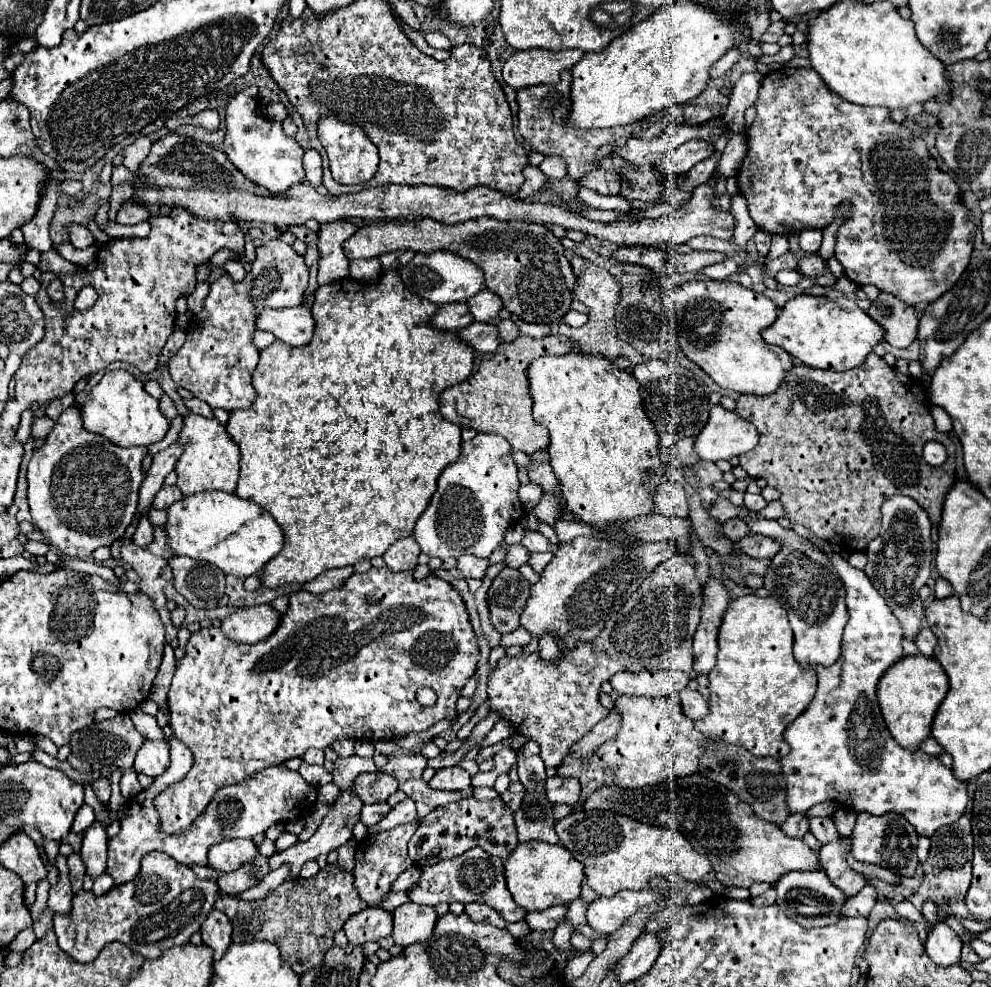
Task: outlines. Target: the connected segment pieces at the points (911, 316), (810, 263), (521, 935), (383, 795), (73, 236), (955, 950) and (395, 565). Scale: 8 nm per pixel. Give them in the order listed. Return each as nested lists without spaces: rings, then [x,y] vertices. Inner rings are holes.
[[[881,290],[867,314],[883,326],[885,340],[895,348],[907,348],[917,338],[919,316],[911,304],[905,304],[895,294]]]
[[[811,254],[811,256],[805,256],[799,264],[797,264],[797,270],[803,274],[803,276],[821,276],[825,274],[827,270],[827,262],[817,256],[817,254]]]
[[[519,920],[519,922],[515,922],[515,924],[507,924],[505,928],[507,928],[507,932],[511,932],[517,940],[525,940],[525,938],[531,934],[531,928],[527,926],[525,920]]]
[[[365,772],[359,774],[353,782],[353,794],[363,800],[363,804],[385,802],[397,790],[393,776],[385,772]]]
[[[75,224],[75,226],[69,226],[67,230],[69,230],[69,242],[71,242],[75,248],[83,250],[83,248],[95,244],[95,238],[93,238],[93,234],[89,232],[89,228]]]
[[[937,922],[933,930],[929,932],[929,938],[925,942],[927,956],[937,966],[951,966],[961,960],[961,946],[963,942],[959,936],[943,922]]]
[[[405,536],[399,538],[393,546],[387,548],[387,552],[383,554],[385,564],[399,572],[399,570],[411,570],[417,566],[417,556],[419,556],[419,544],[415,542],[413,536]]]

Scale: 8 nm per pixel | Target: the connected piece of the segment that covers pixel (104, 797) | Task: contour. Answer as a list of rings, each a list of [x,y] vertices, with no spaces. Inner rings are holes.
[[[101,776],[99,780],[95,780],[95,782],[91,784],[91,788],[95,790],[95,796],[99,798],[99,802],[107,802],[107,800],[109,800],[109,796],[111,796],[111,788],[109,788],[109,778]]]

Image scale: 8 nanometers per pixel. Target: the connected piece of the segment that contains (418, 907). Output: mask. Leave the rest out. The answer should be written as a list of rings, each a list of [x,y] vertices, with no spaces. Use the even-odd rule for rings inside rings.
[[[415,902],[401,904],[393,910],[393,940],[399,946],[427,942],[435,930],[439,916],[433,906]]]

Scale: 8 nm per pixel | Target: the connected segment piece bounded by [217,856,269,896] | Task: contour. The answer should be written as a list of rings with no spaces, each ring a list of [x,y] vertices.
[[[259,856],[259,858],[253,858],[251,862],[247,862],[247,866],[241,866],[239,870],[235,872],[227,872],[223,874],[217,884],[221,888],[223,894],[239,894],[255,884],[259,884],[265,876],[269,874],[269,866],[267,866],[267,858]]]

